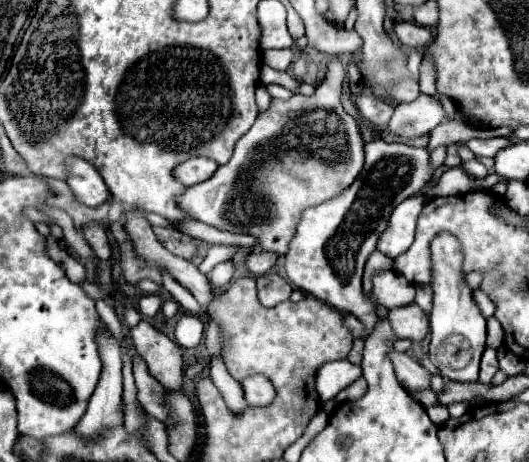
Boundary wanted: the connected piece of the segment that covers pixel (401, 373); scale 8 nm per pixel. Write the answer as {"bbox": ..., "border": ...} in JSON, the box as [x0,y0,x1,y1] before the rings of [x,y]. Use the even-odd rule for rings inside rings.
{"bbox":[388,348,430,390],"border":[[[390,348],[388,354],[390,354],[390,362],[394,364],[396,378],[404,388],[408,390],[430,388],[430,372],[420,362],[412,360],[412,356],[408,354],[396,352],[394,348]]]}

